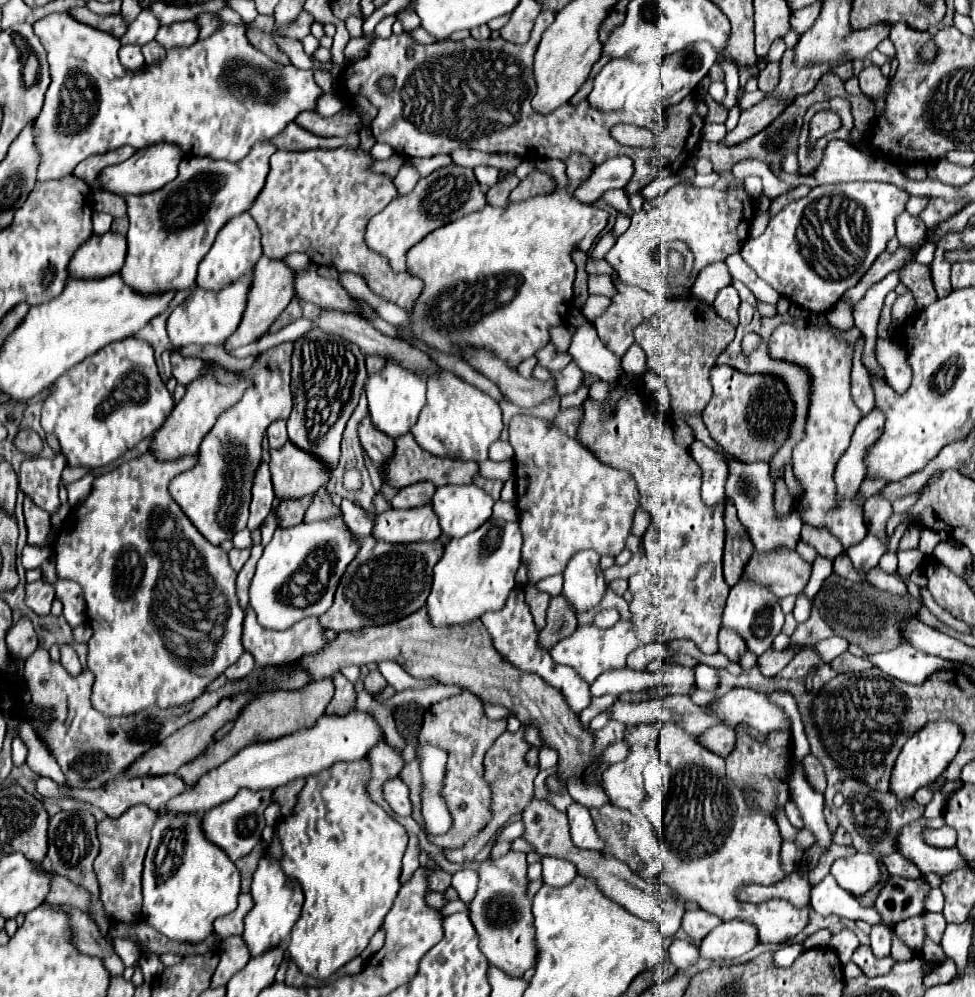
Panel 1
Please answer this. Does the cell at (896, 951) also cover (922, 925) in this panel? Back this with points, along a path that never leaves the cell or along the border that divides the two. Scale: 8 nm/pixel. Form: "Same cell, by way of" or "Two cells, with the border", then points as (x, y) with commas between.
Two cells, with the border (894, 935), (897, 935), (901, 940), (903, 940), (905, 944), (907, 944), (907, 946), (910, 946), (915, 952), (918, 952), (919, 954)

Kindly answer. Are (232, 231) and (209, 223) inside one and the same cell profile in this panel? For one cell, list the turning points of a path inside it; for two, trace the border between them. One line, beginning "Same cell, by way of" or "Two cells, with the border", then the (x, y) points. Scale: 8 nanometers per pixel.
Two cells, with the border (196, 287), (199, 264), (213, 247), (219, 230), (231, 218), (249, 211)

